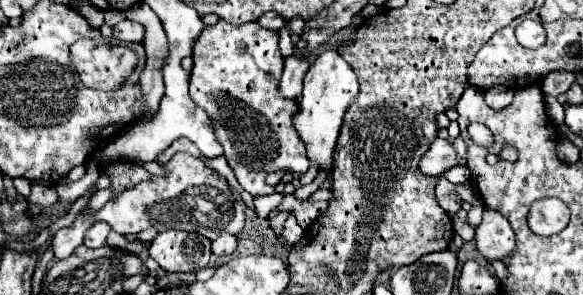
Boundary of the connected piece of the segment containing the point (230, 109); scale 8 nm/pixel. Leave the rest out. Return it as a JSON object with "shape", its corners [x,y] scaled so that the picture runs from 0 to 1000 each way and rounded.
{"shape":[[[374,71],[367,92],[353,92],[343,112],[329,193],[333,234],[326,247],[326,329],[343,369],[357,383],[370,471],[384,498],[384,532],[415,641],[429,661],[460,661],[470,654],[470,634],[456,627],[460,586],[477,573],[504,573],[508,593],[525,586],[532,546],[525,532],[525,498],[501,417],[511,349],[491,349],[491,336],[477,322],[477,268],[484,261],[487,227],[487,193],[477,166],[477,112],[443,92],[443,78],[419,78],[405,92],[388,71]]]}

